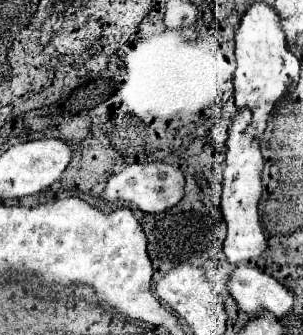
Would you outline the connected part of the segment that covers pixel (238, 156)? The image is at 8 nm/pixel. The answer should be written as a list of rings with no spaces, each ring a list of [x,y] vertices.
[[[247,108],[237,110],[233,122],[229,126],[227,150],[225,150],[225,172],[223,172],[223,192],[221,192],[221,210],[223,220],[227,224],[227,238],[225,238],[225,256],[229,264],[237,266],[243,260],[253,260],[261,252],[267,250],[267,240],[263,234],[263,226],[259,222],[257,204],[263,192],[261,186],[261,168],[263,156],[259,152],[259,140],[245,132],[251,122],[251,112]]]

